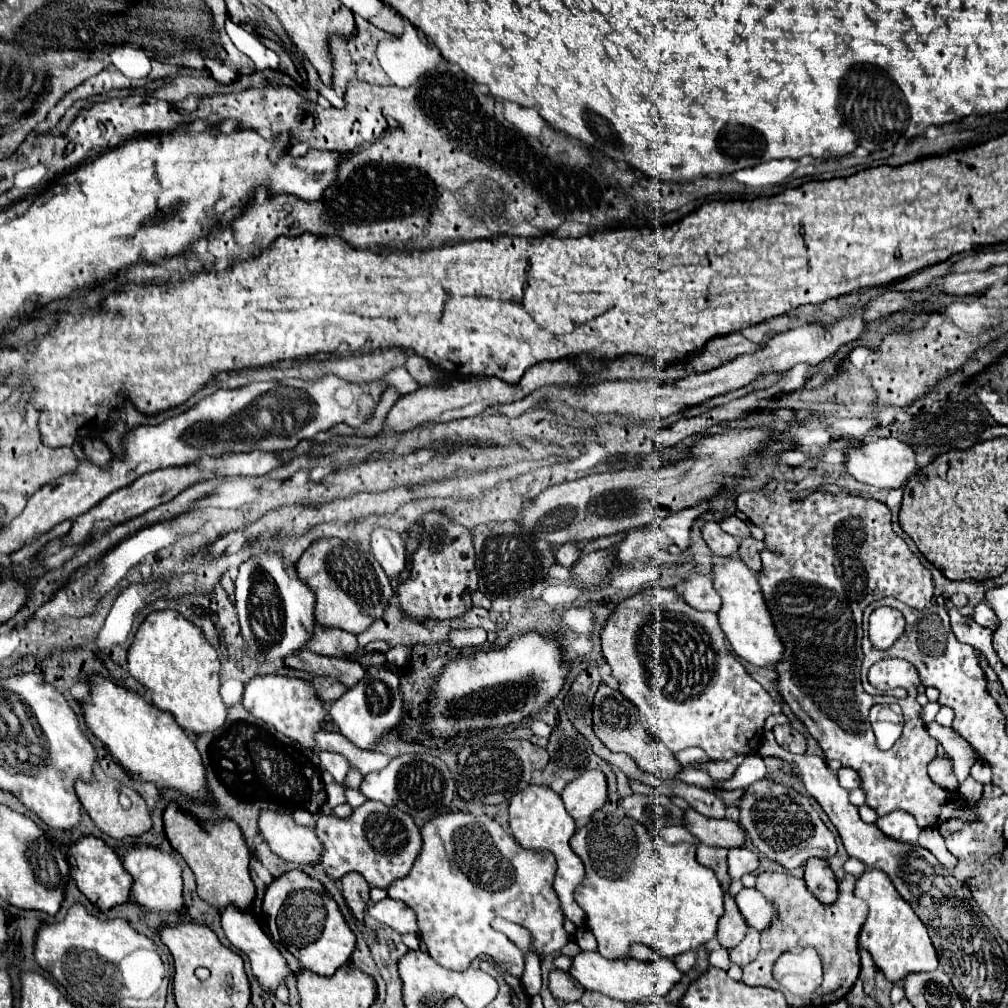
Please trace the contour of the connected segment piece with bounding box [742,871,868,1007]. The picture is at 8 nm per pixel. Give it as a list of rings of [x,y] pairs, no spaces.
[[[778,871],[758,873],[756,875],[756,889],[762,891],[766,895],[766,899],[774,905],[776,919],[772,919],[770,927],[760,933],[762,949],[760,949],[758,957],[750,965],[744,967],[742,981],[750,983],[750,985],[770,987],[770,989],[778,987],[790,1007],[802,1007],[806,1003],[799,1003],[798,992],[784,992],[781,985],[774,981],[772,967],[774,967],[776,959],[788,949],[814,947],[820,953],[822,965],[824,965],[824,983],[817,988],[818,1005],[826,1005],[826,1003],[834,1003],[834,1001],[842,999],[852,989],[852,985],[860,973],[858,933],[860,933],[860,927],[862,927],[866,913],[868,913],[866,903],[852,895],[852,885],[854,885],[854,877],[846,875],[844,881],[840,883],[838,899],[834,901],[834,905],[826,905],[826,903],[818,901],[808,891],[804,879],[798,879],[788,873],[778,873]]]

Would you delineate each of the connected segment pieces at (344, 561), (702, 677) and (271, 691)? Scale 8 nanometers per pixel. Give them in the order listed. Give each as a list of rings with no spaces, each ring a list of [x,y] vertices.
[[[342,539],[314,541],[298,559],[296,571],[316,595],[316,621],[324,627],[340,627],[354,635],[366,631],[376,619],[380,619],[390,597],[394,595],[390,579],[374,555],[366,547],[346,543]]]
[[[646,587],[618,603],[600,631],[600,641],[604,659],[612,667],[612,677],[620,683],[622,695],[646,715],[652,735],[674,753],[686,747],[700,747],[710,759],[732,759],[738,753],[754,753],[758,745],[754,739],[764,733],[764,721],[782,711],[782,705],[728,651],[716,613],[692,609],[680,601],[674,589]]]
[[[258,675],[252,677],[244,689],[244,707],[268,723],[288,739],[298,741],[306,749],[316,749],[314,735],[324,729],[324,721],[328,721],[328,711],[324,709],[324,701],[318,699],[316,689],[306,679],[286,677],[286,675]]]

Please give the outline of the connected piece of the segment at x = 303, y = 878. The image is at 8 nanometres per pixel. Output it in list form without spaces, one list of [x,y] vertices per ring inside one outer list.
[[[290,871],[274,879],[266,889],[262,909],[276,927],[282,945],[300,961],[304,969],[318,975],[334,975],[336,969],[350,959],[356,941],[354,933],[324,885],[304,871]]]

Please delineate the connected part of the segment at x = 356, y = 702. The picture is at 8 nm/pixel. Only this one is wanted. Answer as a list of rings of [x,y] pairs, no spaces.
[[[368,667],[368,675],[330,705],[330,717],[338,731],[364,751],[376,749],[380,739],[402,721],[402,715],[404,711],[402,693],[398,689],[398,675],[380,667]]]

